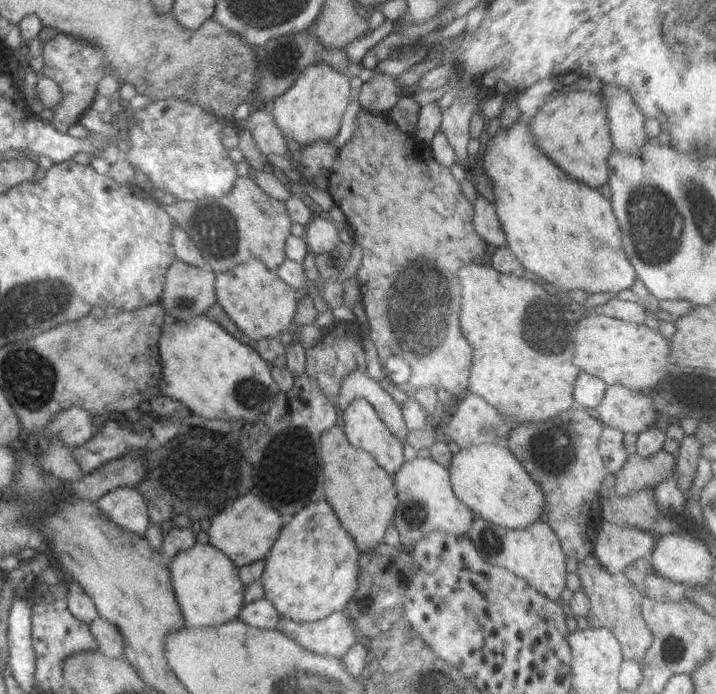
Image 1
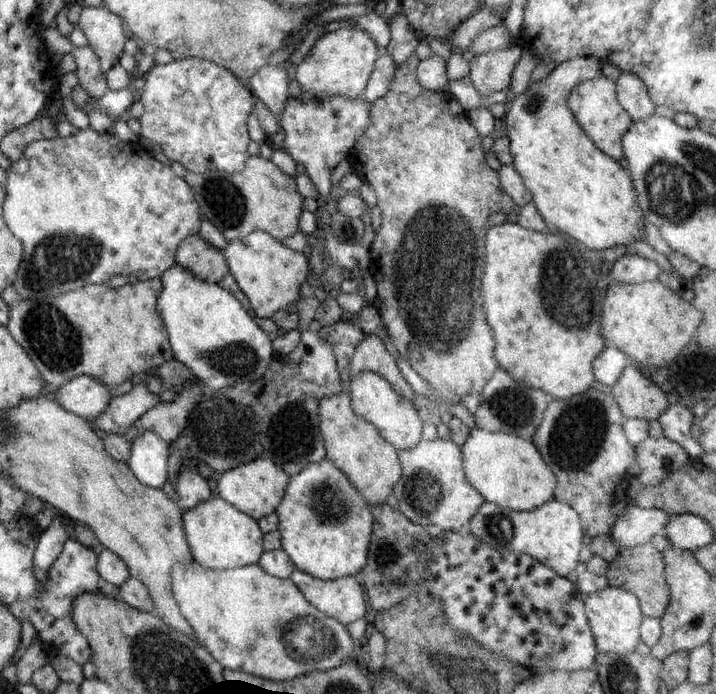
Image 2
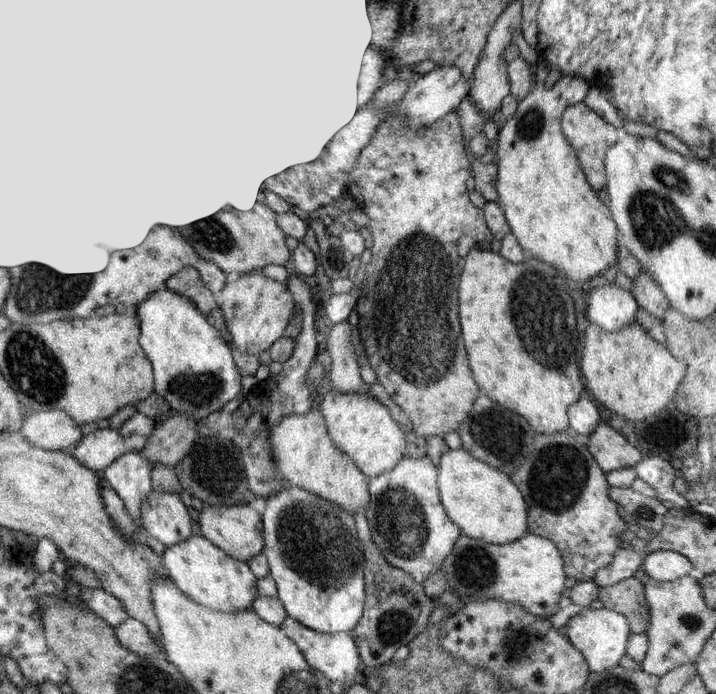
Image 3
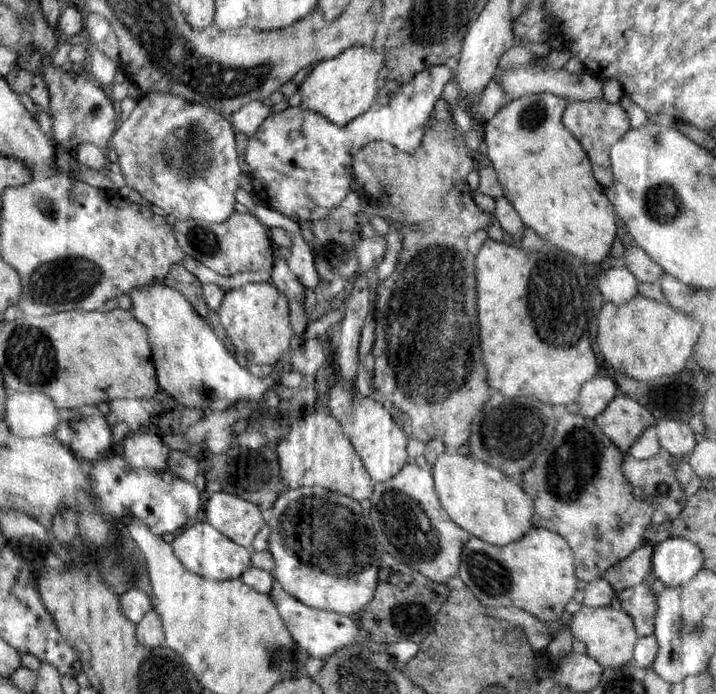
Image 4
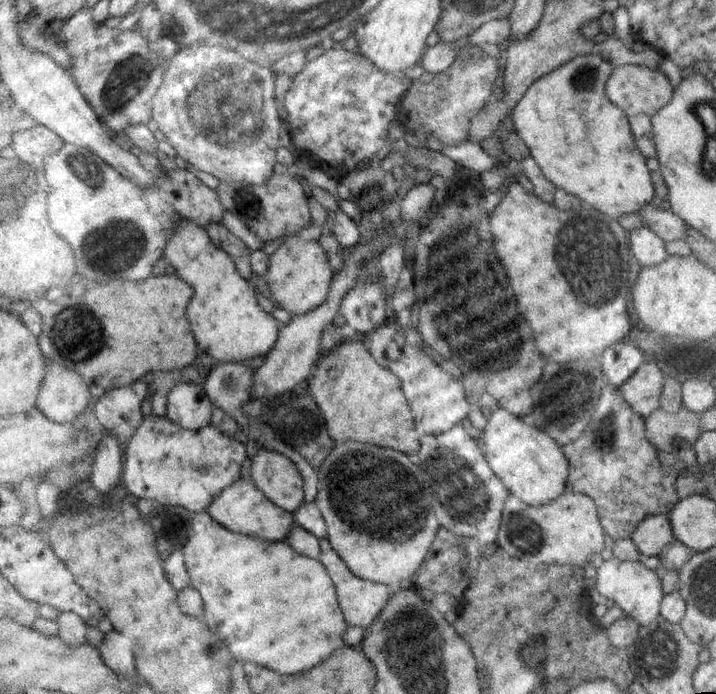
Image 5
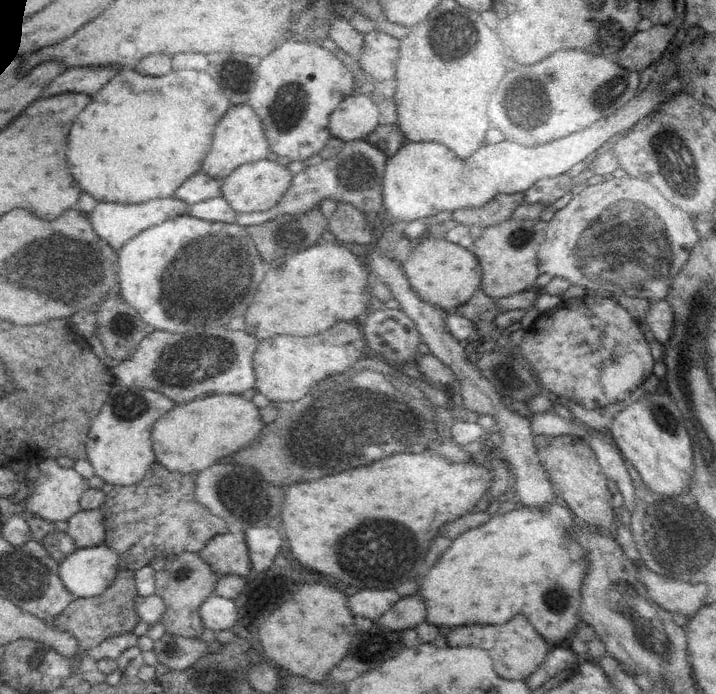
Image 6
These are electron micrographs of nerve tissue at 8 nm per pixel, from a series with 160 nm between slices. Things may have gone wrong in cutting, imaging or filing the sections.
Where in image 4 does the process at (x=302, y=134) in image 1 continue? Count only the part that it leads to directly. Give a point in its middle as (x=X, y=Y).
(x=341, y=88)

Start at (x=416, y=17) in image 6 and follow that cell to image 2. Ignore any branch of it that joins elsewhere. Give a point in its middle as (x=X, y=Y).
(x=87, y=398)

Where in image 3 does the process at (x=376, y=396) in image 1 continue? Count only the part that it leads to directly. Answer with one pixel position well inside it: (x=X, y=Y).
(x=344, y=370)

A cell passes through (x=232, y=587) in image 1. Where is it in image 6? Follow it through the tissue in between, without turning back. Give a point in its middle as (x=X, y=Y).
(x=237, y=139)

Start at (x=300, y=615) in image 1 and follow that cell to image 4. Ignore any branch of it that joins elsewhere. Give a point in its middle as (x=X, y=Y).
(x=323, y=540)

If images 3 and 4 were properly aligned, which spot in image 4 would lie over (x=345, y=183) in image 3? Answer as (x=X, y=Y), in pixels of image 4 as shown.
(x=344, y=192)

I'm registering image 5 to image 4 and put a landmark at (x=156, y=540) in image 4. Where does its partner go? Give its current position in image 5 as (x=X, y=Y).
(x=194, y=507)

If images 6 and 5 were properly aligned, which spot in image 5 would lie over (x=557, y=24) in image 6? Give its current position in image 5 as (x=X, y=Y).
(x=36, y=236)

